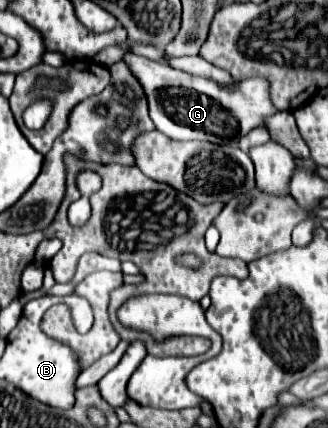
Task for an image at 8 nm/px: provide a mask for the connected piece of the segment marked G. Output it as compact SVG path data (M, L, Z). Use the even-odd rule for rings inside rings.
M126 54L124 62L140 80L148 96L152 122L172 140L206 140L220 146L238 146L242 136L254 128L266 128L266 120L278 112L270 102L270 84L264 78L246 78L238 80L234 88L224 88L144 56Z

